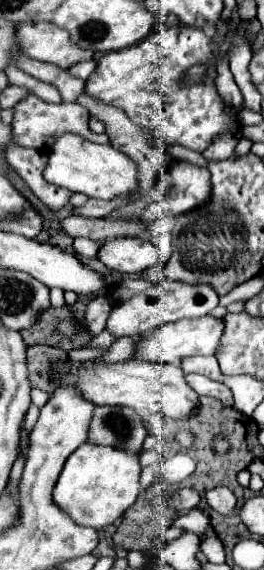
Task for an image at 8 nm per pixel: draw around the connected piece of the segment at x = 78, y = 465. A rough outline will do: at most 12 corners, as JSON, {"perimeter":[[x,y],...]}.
{"perimeter":[[83,443],[53,499],[103,529],[141,491],[137,453]]}

